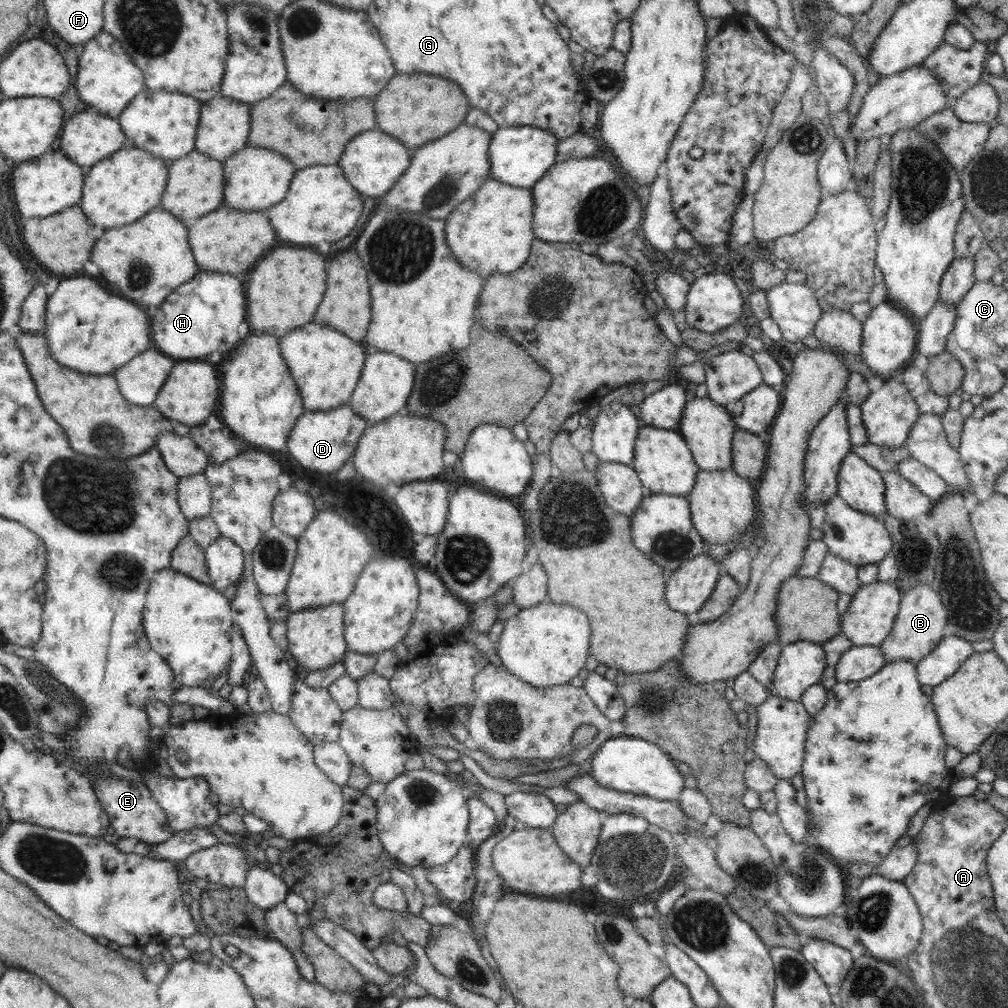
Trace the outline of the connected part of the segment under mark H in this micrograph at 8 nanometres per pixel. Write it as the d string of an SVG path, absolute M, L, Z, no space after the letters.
M200 271L179 286L160 305L160 314L152 316L152 346L166 356L190 360L208 360L212 352L232 354L240 342L238 326L246 320L244 286L238 276L222 272Z

